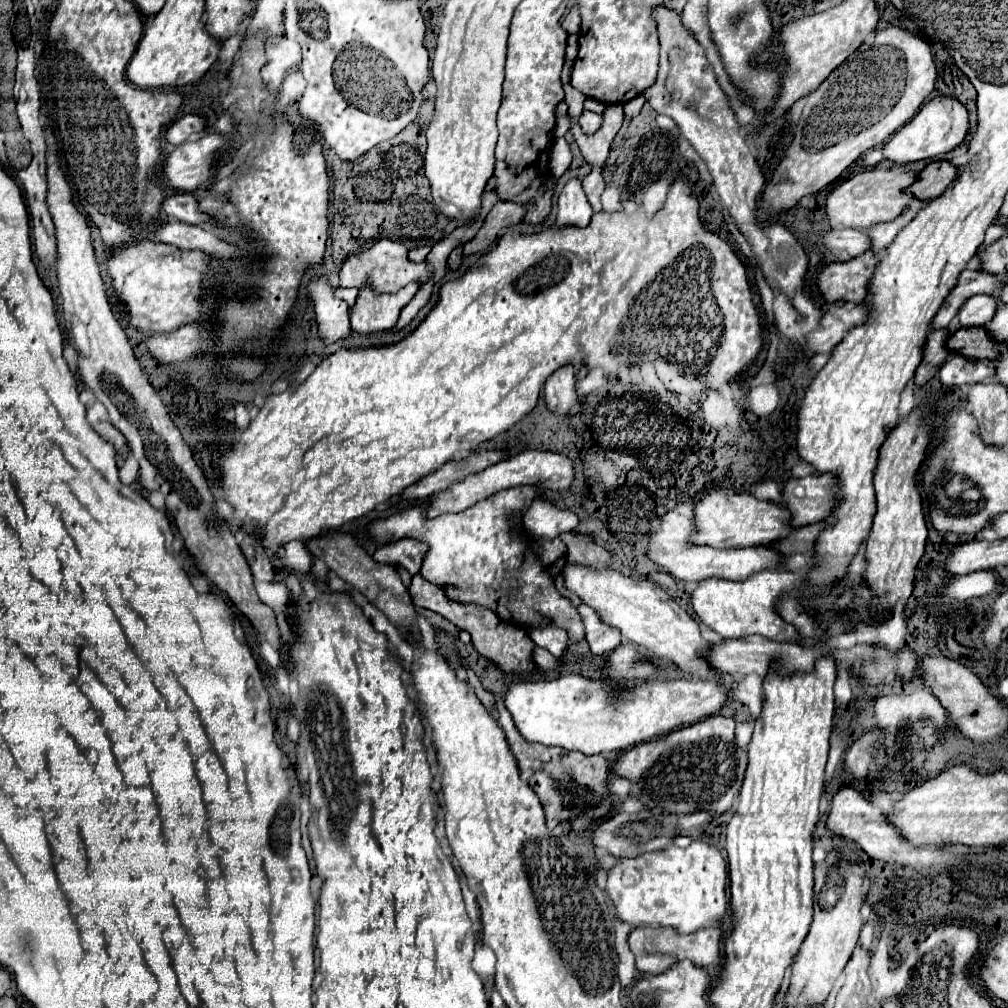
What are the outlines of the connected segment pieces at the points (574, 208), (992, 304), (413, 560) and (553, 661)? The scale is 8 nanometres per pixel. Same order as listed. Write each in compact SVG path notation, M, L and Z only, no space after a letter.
M571 178L559 194L557 224L565 222L565 224L575 224L575 226L587 226L591 216L593 216L593 210L581 188L581 180Z
M973 296L963 304L959 312L961 326L983 326L987 324L999 306L999 300L995 296Z
M401 538L397 542L391 544L383 544L375 550L373 558L377 562L387 562L387 564L399 564L403 566L409 574L417 574L421 568L421 560L423 560L423 544L419 544L419 540L411 540L411 538Z
M535 648L535 662L537 664L541 664L541 670L545 670L545 672L553 672L553 670L557 670L559 666L561 666L561 660L557 660L549 650L545 650L545 648Z

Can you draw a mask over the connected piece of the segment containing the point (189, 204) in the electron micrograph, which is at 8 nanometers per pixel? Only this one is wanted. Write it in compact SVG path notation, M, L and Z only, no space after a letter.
M179 192L163 202L163 212L187 224L211 224L213 218L199 210L199 200L191 192Z

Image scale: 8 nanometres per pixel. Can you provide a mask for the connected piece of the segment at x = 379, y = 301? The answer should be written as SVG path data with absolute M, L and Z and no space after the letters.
M417 282L407 284L407 288L401 288L401 292L393 294L375 294L373 290L359 288L359 296L355 304L349 308L351 328L355 332L379 332L389 330L397 324L401 308L415 296Z

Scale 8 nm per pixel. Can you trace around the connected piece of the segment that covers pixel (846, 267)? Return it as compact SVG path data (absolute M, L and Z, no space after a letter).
M871 250L847 262L829 264L817 276L819 290L823 292L827 302L835 302L843 298L843 300L861 304L869 294L869 282L877 264L879 264L879 258Z

